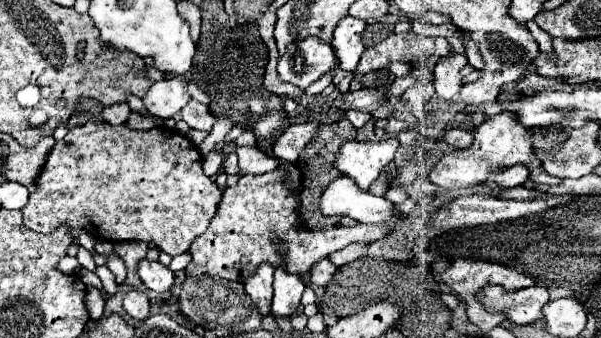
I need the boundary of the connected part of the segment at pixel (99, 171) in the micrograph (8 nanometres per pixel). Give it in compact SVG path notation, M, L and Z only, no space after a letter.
M81 99L79 105L77 105L77 109L89 113L89 121L83 123L83 125L73 127L61 141L57 141L57 143L53 145L53 151L51 151L51 155L49 155L49 159L47 159L47 163L45 163L41 175L39 175L39 189L37 189L35 193L31 193L31 205L27 205L27 207L23 209L23 225L27 225L29 229L33 229L33 231L37 231L37 233L51 233L51 231L53 231L55 227L59 227L61 223L69 223L69 227L81 227L81 229L89 231L95 239L103 239L103 241L145 241L145 243L157 245L161 251L169 253L171 257L185 253L185 251L189 249L191 241L207 229L207 225L209 225L211 217L215 215L217 205L219 205L219 201L221 201L221 191L219 191L219 187L217 187L215 181L213 181L211 177L207 177L207 175L203 173L203 169L201 169L201 161L199 161L199 159L201 159L201 153L197 151L195 143L189 141L185 135L179 135L177 131L171 131L171 129L167 129L167 127L153 127L153 129L149 129L149 131L135 131L135 129L127 127L127 123L109 125L109 123L97 119L97 117L101 115L101 111L103 111L103 105L97 103L95 99Z

